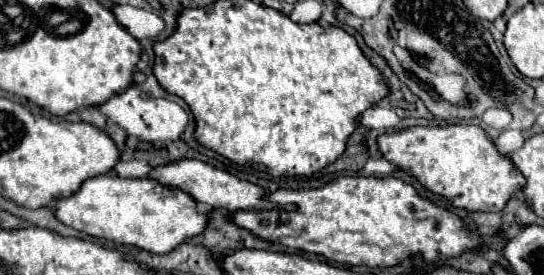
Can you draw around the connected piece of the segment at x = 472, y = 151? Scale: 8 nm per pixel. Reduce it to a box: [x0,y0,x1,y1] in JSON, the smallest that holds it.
[377,127,525,211]

